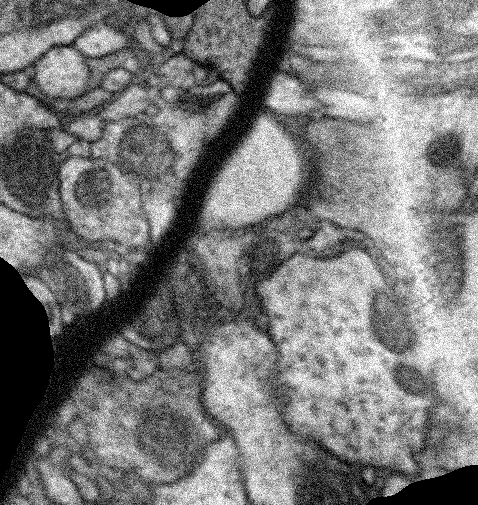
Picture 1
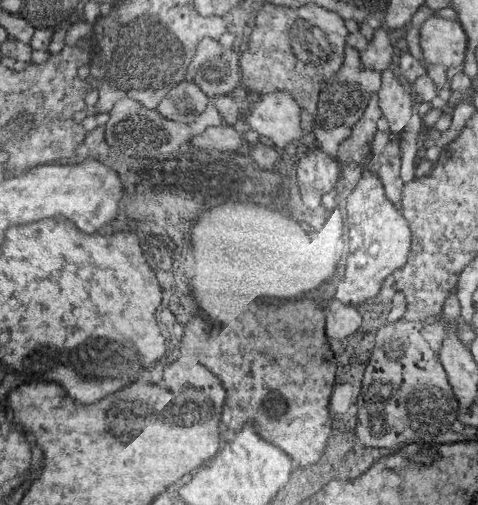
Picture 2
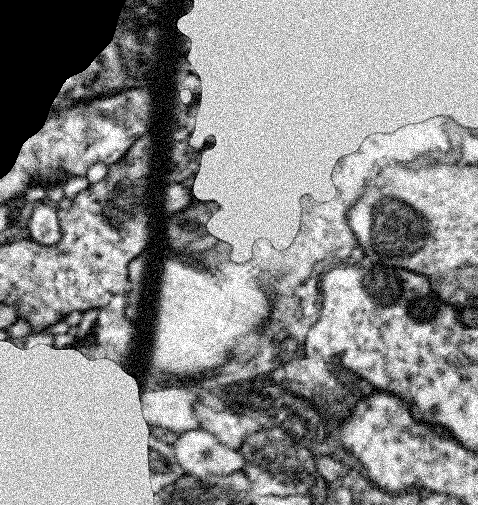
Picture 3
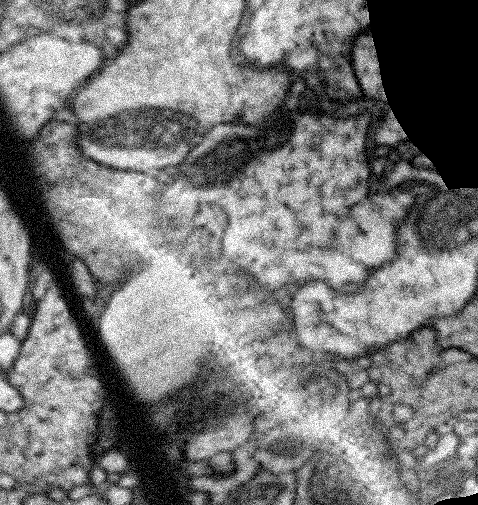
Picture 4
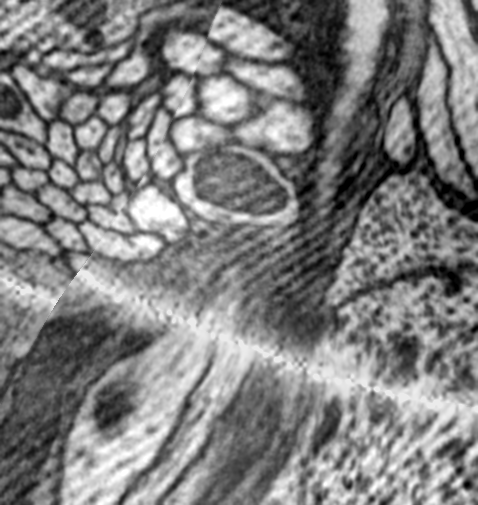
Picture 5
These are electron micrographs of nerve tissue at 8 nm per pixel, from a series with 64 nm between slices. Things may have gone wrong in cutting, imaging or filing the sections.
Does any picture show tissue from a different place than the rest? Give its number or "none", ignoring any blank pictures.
5

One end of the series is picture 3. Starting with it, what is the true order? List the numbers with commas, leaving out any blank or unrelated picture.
3, 1, 2, 4

